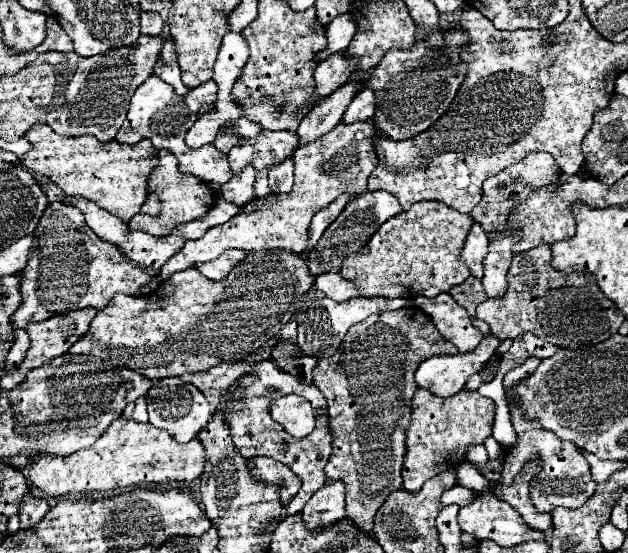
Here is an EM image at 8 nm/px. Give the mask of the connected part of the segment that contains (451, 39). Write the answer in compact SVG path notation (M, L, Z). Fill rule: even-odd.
M460 26L442 30L444 46L432 48L424 40L418 40L410 50L388 50L378 62L376 70L362 76L364 82L358 90L370 88L376 94L376 114L372 118L374 126L392 140L414 138L416 134L430 128L456 98L462 80L466 78L466 64L460 58L462 46L468 44L468 34Z

